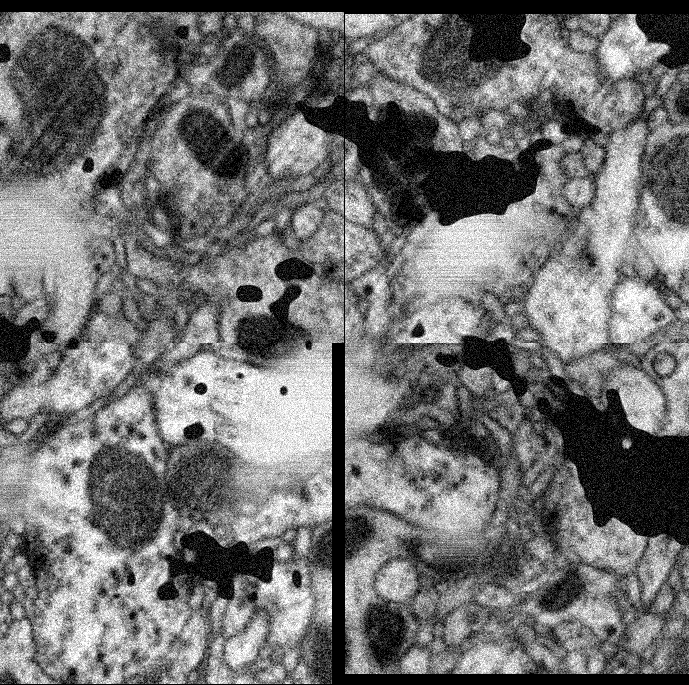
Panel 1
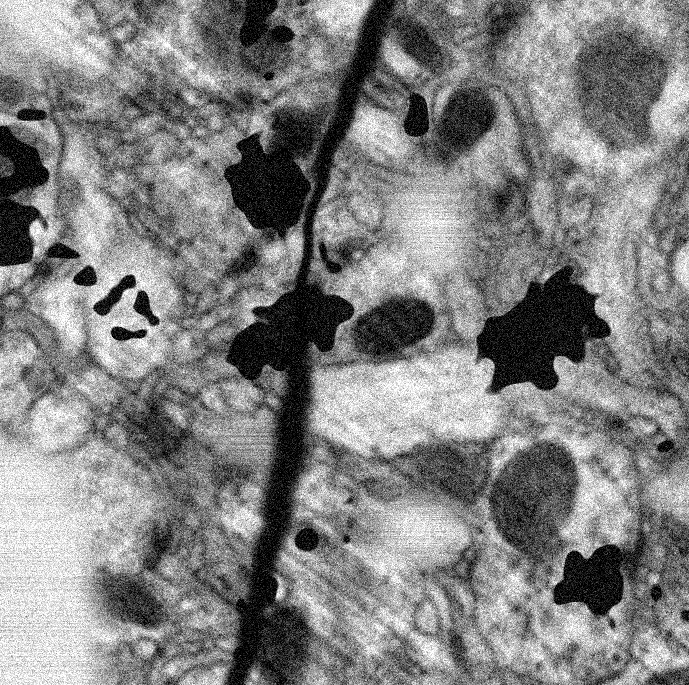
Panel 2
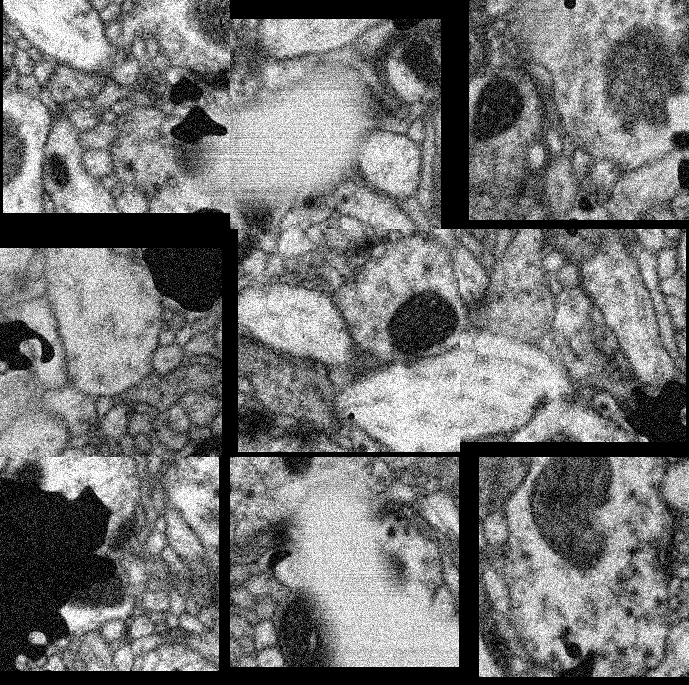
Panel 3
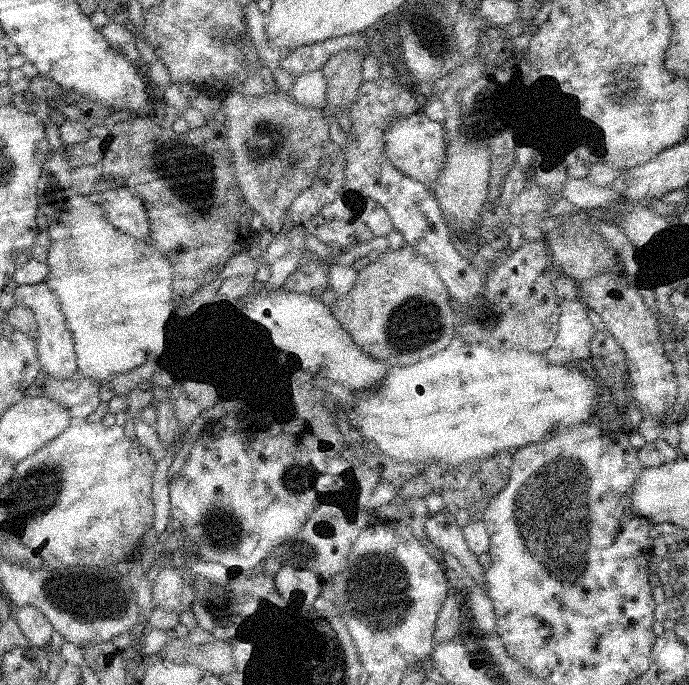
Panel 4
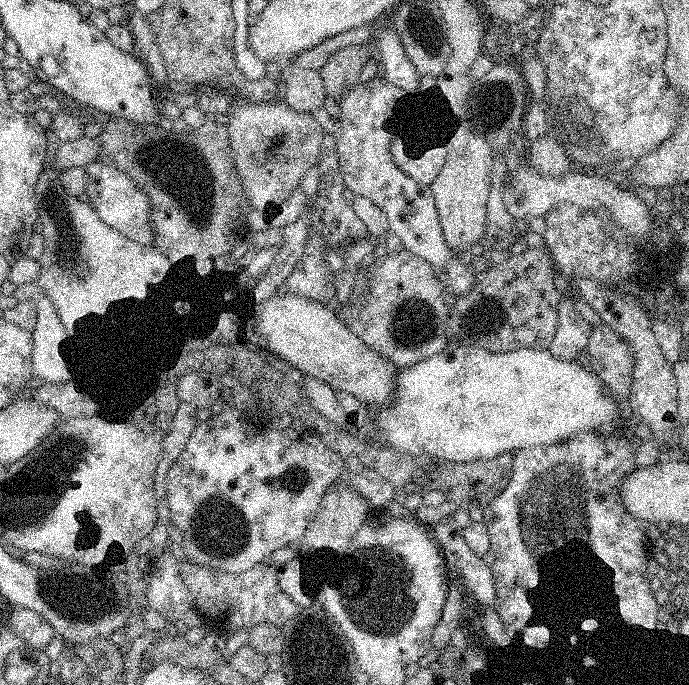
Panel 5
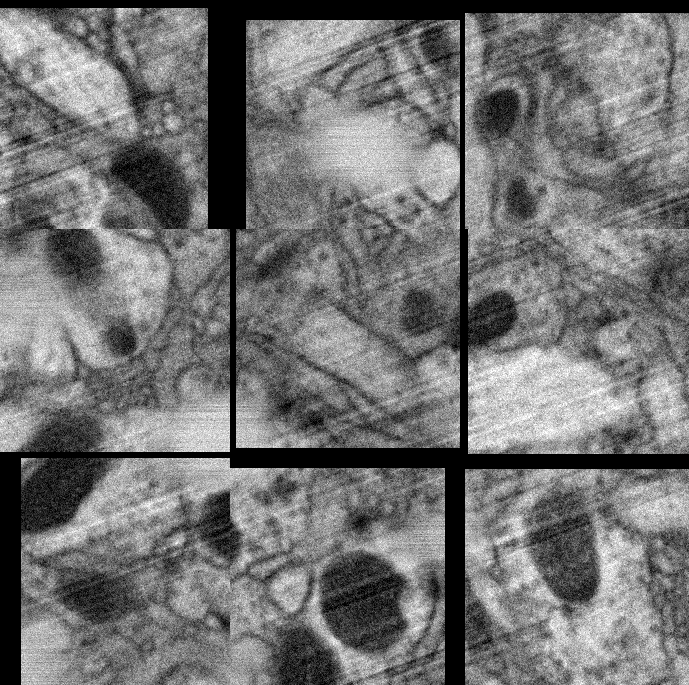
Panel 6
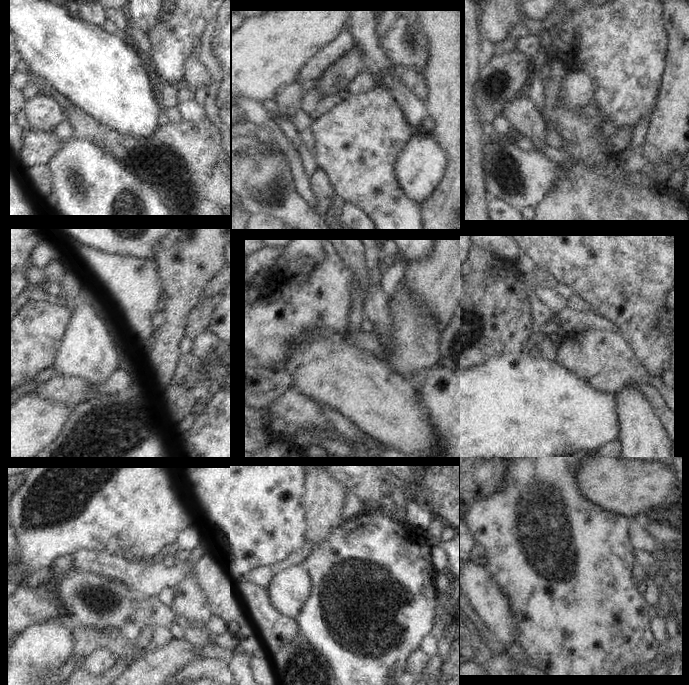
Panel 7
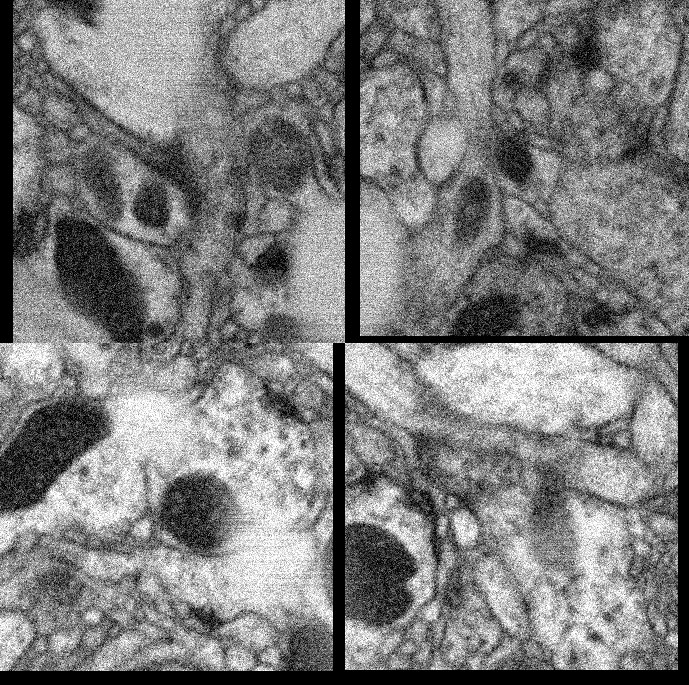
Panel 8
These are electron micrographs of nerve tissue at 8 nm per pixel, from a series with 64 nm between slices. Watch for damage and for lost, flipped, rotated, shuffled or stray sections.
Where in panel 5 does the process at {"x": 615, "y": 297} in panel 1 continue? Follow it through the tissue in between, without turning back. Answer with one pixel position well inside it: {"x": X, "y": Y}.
{"x": 52, "y": 360}

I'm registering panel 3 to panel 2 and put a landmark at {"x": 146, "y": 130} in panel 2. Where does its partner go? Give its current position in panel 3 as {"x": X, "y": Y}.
{"x": 130, "y": 110}

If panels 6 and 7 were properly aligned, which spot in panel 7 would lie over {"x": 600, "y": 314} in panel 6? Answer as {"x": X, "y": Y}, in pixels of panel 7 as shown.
{"x": 569, "y": 328}

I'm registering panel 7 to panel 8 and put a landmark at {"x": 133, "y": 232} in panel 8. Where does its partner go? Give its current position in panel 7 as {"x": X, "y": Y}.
{"x": 105, "y": 245}

